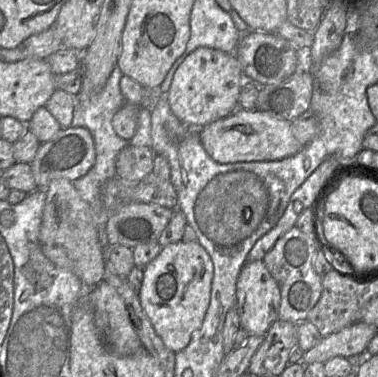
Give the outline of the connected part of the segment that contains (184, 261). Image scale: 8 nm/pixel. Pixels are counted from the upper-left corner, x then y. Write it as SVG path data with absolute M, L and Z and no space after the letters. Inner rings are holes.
M179 241L163 247L158 256L143 269L143 281L138 293L141 306L155 332L165 346L177 353L189 344L192 335L202 326L210 304L214 266L211 257L198 241Z

